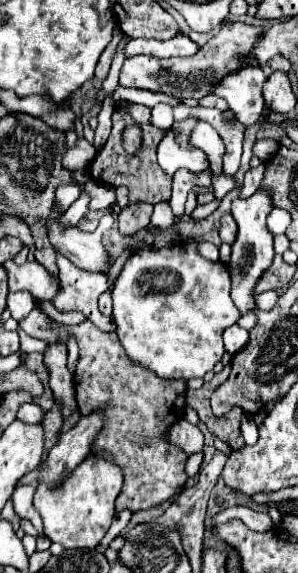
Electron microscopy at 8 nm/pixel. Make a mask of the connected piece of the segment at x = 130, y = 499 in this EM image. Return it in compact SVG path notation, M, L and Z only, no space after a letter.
M33 309L23 321L19 321L19 327L27 335L47 343L66 343L71 331L77 337L79 361L73 381L79 413L85 417L93 411L103 411L103 427L93 441L91 453L119 465L125 475L125 483L115 501L115 509L129 509L135 513L171 499L171 495L187 481L187 453L167 441L169 427L179 421L185 411L185 381L159 379L151 369L127 357L115 333L103 333L91 321L71 327L45 319L43 311Z

